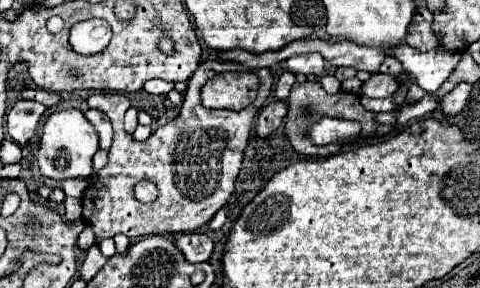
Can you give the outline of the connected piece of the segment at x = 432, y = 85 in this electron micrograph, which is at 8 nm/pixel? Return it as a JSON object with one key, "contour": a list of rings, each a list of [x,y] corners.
{"contour":[[[408,44],[396,46],[392,54],[404,64],[410,74],[410,80],[402,82],[402,86],[408,88],[414,82],[428,93],[436,92],[442,86],[442,82],[450,76],[450,72],[458,66],[462,58],[460,52],[452,52],[440,46],[430,52],[420,52]]]}

